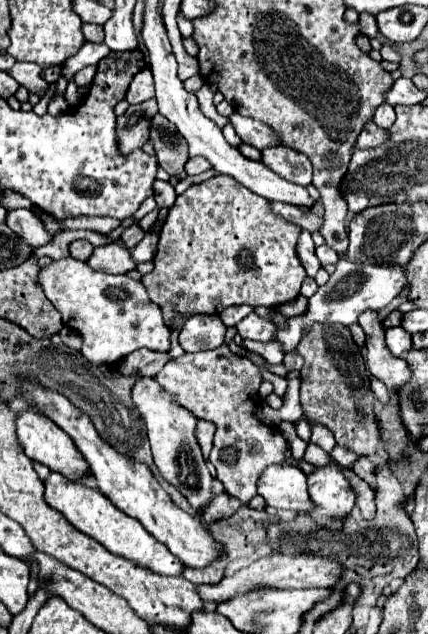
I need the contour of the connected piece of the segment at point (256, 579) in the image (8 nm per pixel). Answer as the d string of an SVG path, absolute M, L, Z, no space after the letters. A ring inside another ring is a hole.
M266 555L248 567L236 571L230 577L224 577L220 583L214 585L198 585L196 591L202 601L214 601L222 603L236 595L246 595L260 587L272 587L272 589L310 589L310 587L330 587L340 577L340 565L328 559L312 557L312 555Z

